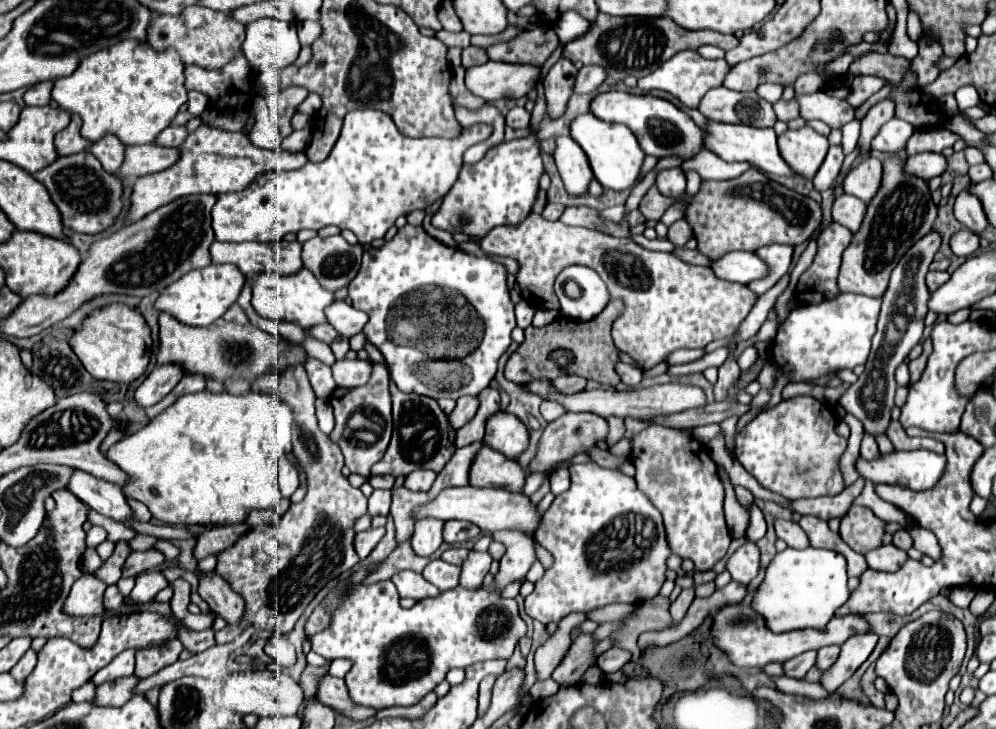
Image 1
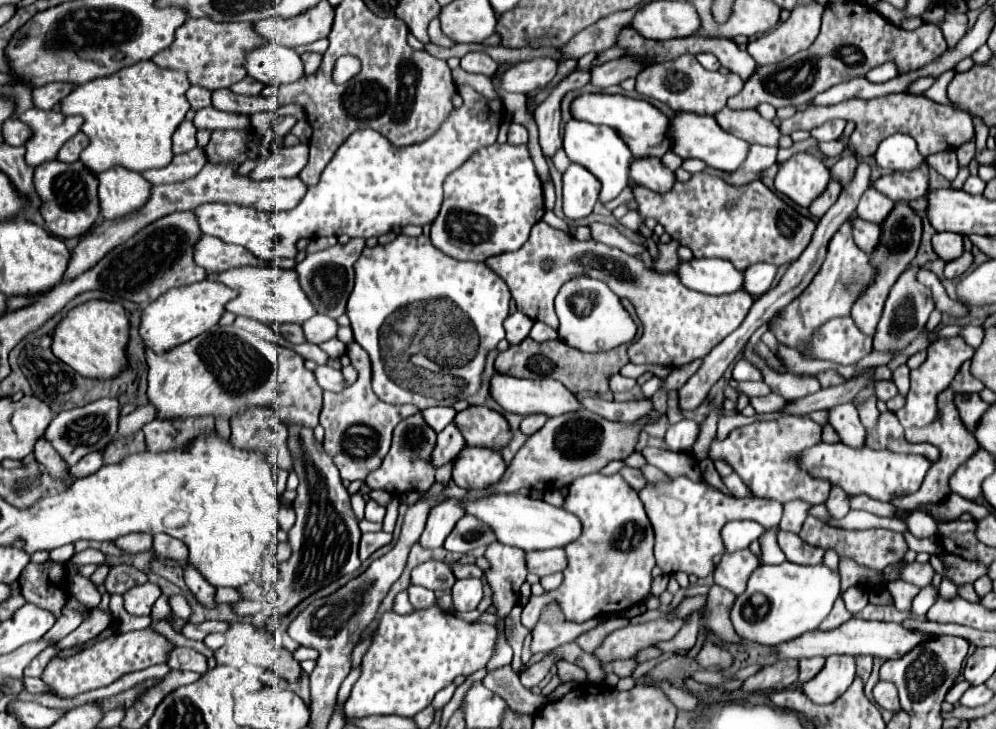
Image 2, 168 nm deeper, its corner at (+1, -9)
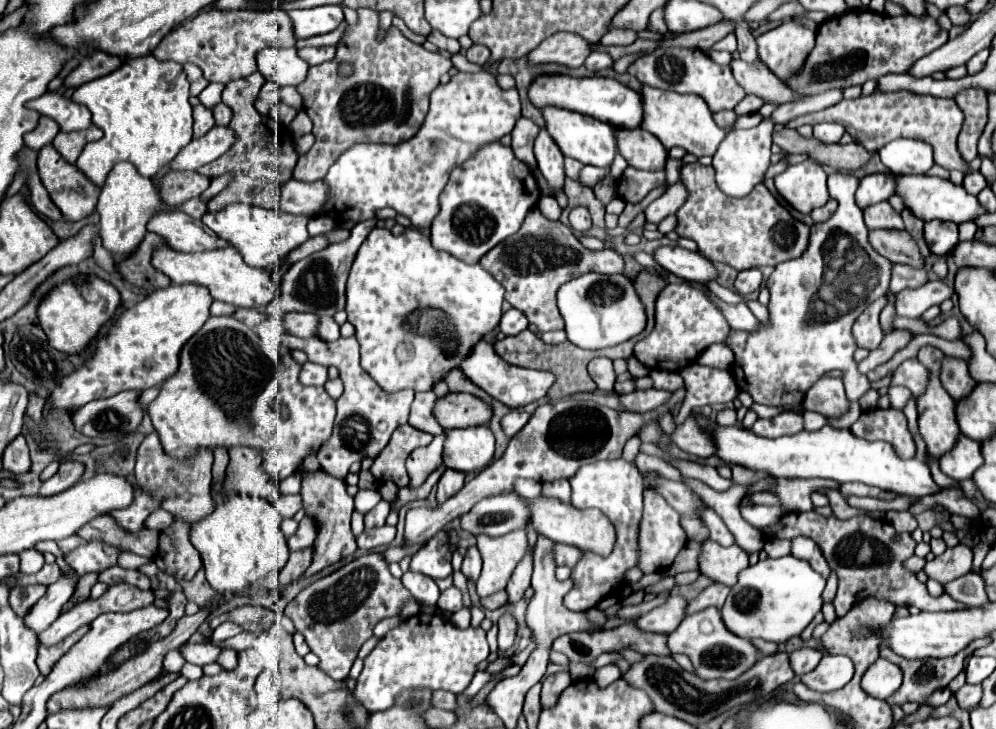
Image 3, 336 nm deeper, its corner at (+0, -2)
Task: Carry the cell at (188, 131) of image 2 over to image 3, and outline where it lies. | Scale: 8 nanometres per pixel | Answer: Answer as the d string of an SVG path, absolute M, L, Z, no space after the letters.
M198 104L198 106L194 108L194 138L204 136L214 124L216 124L216 122L214 122L212 110L206 108L206 106L202 106L202 104Z

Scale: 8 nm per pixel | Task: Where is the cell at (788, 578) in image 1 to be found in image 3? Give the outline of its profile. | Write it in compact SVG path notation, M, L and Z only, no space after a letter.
M782 556L776 560L760 560L738 574L738 582L730 588L730 594L720 610L722 622L732 634L738 634L740 638L762 638L782 644L792 636L800 636L816 612L820 612L824 586L826 580L800 558Z

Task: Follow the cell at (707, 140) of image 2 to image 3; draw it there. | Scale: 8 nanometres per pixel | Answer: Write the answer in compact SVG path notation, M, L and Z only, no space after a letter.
M640 86L640 98L644 100L644 122L642 128L652 132L666 150L680 146L694 156L714 156L718 144L724 140L726 132L720 130L708 110L706 102L696 94L678 94L670 90L660 90L652 86Z

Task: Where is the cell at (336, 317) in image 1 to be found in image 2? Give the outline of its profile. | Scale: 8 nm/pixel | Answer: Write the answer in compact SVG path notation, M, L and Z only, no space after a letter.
M315 315L311 319L307 319L307 323L303 323L303 331L309 343L323 343L329 341L337 335L337 321L327 317L327 315Z

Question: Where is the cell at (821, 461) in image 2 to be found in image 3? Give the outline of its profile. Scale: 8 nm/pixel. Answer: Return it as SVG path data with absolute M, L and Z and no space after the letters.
M696 412L696 424L712 436L712 442L718 446L716 456L726 464L740 464L744 468L760 470L770 476L786 478L832 478L840 484L844 482L862 482L878 486L882 490L908 494L908 496L930 496L942 492L942 488L932 480L930 470L924 462L910 458L902 460L896 456L894 448L886 442L866 442L852 436L850 430L838 430L824 426L816 432L802 430L794 436L782 438L762 438L742 426L720 426L708 420L704 414Z

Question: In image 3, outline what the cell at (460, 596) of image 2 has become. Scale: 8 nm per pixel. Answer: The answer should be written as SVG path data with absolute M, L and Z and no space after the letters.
M456 586L444 590L444 592L440 594L440 604L436 604L436 606L438 606L438 610L442 610L442 612L450 612L450 614L458 612L458 610L462 608L462 592L460 592Z

